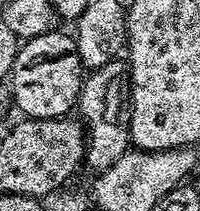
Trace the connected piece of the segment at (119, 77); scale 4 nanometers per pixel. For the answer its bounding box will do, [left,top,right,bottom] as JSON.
[76,58,131,173]

